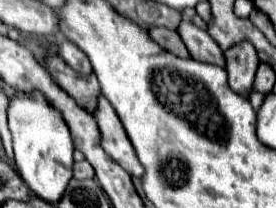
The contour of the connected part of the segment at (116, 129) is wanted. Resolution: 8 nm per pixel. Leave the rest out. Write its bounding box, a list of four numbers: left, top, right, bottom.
[93,95,141,177]

